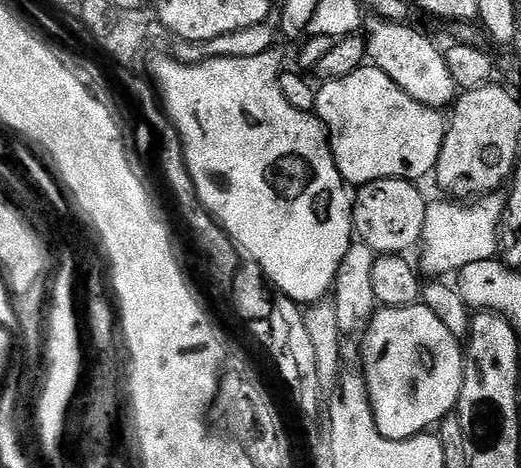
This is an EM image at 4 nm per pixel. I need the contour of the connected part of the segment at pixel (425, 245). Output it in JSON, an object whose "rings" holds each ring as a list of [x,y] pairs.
{"rings":[[[485,195],[479,199],[461,203],[456,199],[433,200],[426,211],[426,223],[422,227],[422,250],[424,269],[428,275],[451,274],[470,263],[493,260],[498,253],[500,221],[504,217],[505,198],[500,195]]]}

